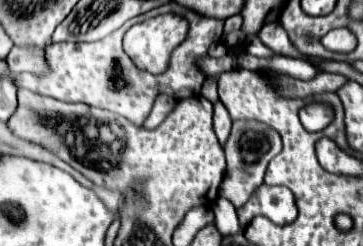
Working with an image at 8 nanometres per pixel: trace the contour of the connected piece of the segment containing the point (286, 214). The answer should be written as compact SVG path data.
M260 186L258 192L254 192L252 200L244 204L244 208L236 210L240 226L246 228L254 216L264 214L274 224L290 224L296 220L298 208L294 204L294 196L284 186Z

